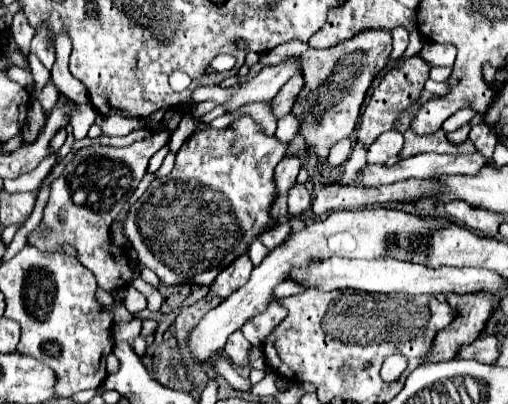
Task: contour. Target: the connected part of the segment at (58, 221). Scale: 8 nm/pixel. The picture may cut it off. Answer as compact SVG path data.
M152 134L126 148L92 144L78 150L76 156L64 166L62 174L52 182L50 198L42 218L48 230L42 234L34 230L28 236L28 242L48 252L58 252L60 246L68 242L78 250L78 260L96 276L100 288L112 292L116 288L128 286L134 278L130 258L122 256L122 252L118 252L118 248L110 242L110 224L146 174L148 160L160 148L164 148L168 140L170 134Z

